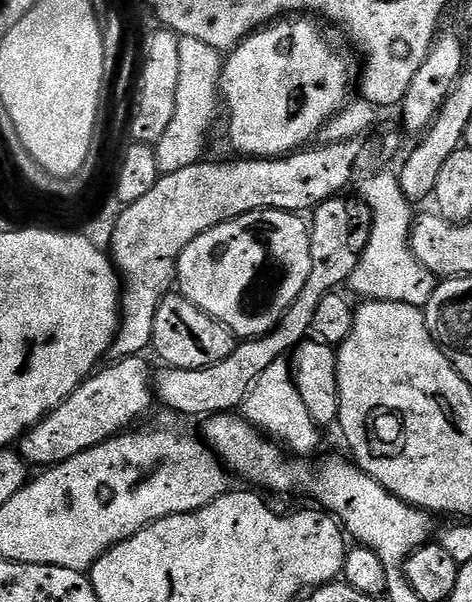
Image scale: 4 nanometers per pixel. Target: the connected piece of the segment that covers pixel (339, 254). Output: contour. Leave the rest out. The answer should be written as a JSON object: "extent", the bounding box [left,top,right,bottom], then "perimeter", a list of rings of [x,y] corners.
{"extent":[154,197,372,415],"perimeter":[[[337,197],[319,203],[310,215],[310,277],[306,277],[306,285],[302,293],[294,299],[294,305],[270,329],[268,335],[259,339],[245,339],[237,342],[236,351],[226,357],[226,361],[218,361],[218,365],[210,365],[202,369],[178,369],[165,366],[164,371],[156,371],[154,375],[154,395],[172,411],[180,415],[227,415],[235,412],[247,399],[253,385],[274,365],[274,361],[291,356],[299,343],[312,335],[314,313],[318,313],[318,305],[328,295],[333,294],[340,286],[347,284],[348,278],[358,269],[360,254],[366,249],[368,228],[372,225],[372,214],[363,199],[353,197]]]}

